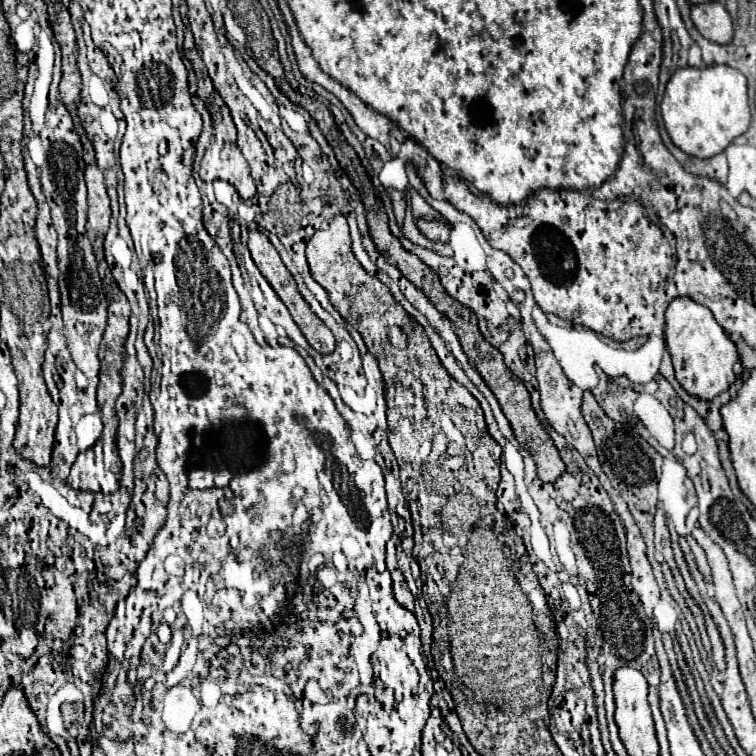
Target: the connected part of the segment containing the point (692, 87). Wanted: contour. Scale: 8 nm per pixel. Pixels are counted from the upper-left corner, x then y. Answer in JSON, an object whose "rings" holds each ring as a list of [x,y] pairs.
{"rings":[[[711,65],[703,69],[683,67],[673,73],[661,103],[661,115],[671,141],[691,157],[709,159],[725,151],[725,147],[749,129],[749,103],[745,75],[727,65]]]}

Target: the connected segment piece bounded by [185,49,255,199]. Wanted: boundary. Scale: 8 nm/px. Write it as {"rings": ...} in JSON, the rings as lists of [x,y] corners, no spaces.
{"rings":[[[185,49],[185,57],[191,61],[193,65],[193,71],[197,75],[197,81],[199,81],[199,89],[197,89],[197,95],[203,99],[207,111],[211,113],[211,119],[213,119],[213,141],[211,145],[207,147],[205,155],[203,155],[199,175],[203,181],[215,181],[215,179],[223,179],[227,183],[231,183],[237,193],[241,195],[241,199],[251,199],[255,195],[255,183],[251,179],[251,173],[249,173],[249,165],[245,161],[245,157],[241,155],[239,147],[237,147],[237,131],[235,131],[235,123],[231,119],[231,113],[227,109],[227,105],[223,103],[223,99],[211,89],[211,85],[207,83],[205,79],[205,73],[203,73],[203,63],[197,55],[195,49]]]}

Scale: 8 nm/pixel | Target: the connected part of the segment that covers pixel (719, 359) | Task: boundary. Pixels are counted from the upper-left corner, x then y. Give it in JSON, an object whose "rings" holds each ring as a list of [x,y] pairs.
{"rings":[[[679,297],[667,307],[665,319],[665,343],[673,359],[675,379],[681,383],[681,387],[691,397],[697,397],[701,401],[711,401],[719,393],[727,391],[735,381],[733,365],[737,363],[739,355],[729,335],[713,319],[711,311],[687,297]]]}

